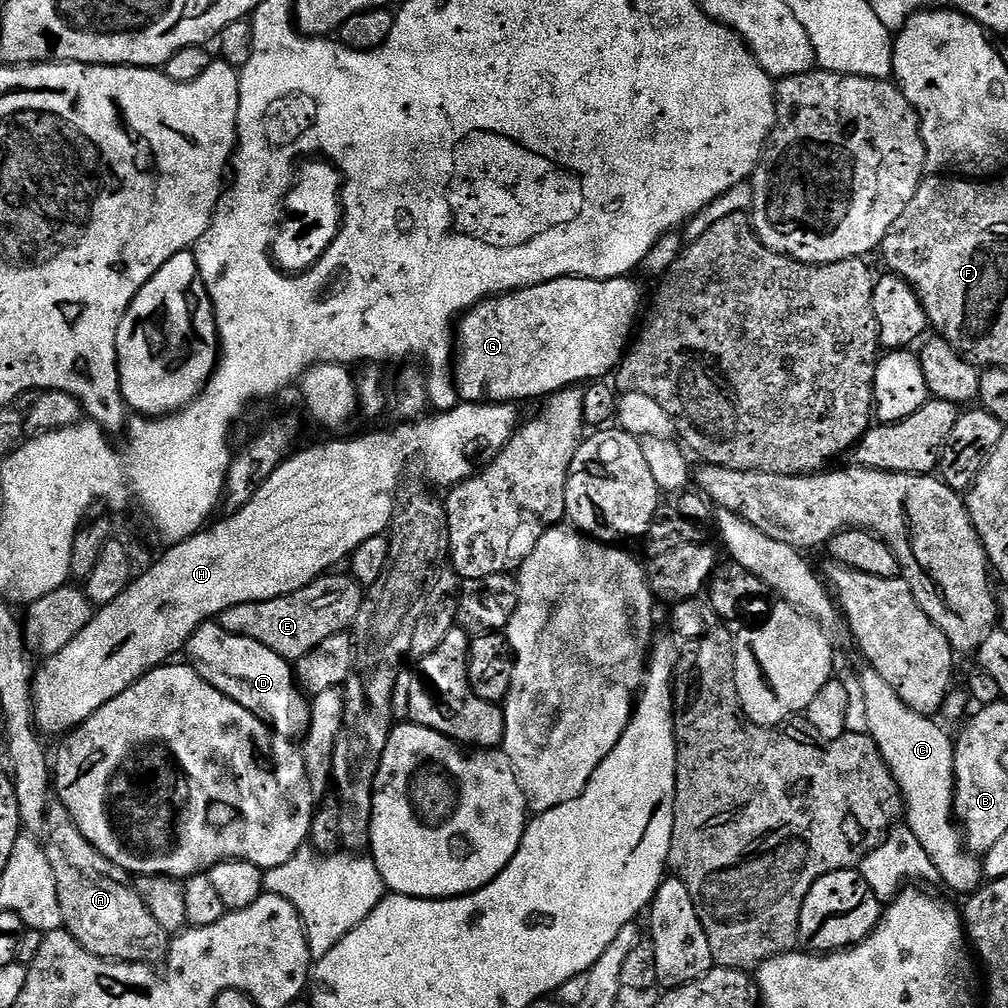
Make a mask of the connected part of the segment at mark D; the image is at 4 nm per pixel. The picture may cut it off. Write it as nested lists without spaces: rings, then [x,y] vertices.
[[[209,622],[201,624],[188,640],[186,660],[205,682],[214,686],[214,690],[250,710],[250,714],[267,724],[275,735],[293,742],[308,735],[312,717],[309,697],[296,683],[293,665],[274,654],[270,646],[262,646],[262,642],[254,642],[254,638],[235,636],[220,623]]]

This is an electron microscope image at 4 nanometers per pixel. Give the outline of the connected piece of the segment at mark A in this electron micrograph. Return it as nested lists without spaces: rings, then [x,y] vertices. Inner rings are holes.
[[[59,802],[49,803],[48,811],[44,813],[44,827],[42,829],[42,843],[44,853],[50,862],[50,870],[54,870],[54,878],[58,886],[58,906],[62,906],[62,918],[64,919],[64,928],[78,941],[86,950],[90,950],[90,954],[94,954],[98,958],[106,958],[107,960],[127,960],[130,964],[151,964],[159,965],[159,960],[163,961],[168,954],[168,945],[170,943],[169,933],[164,931],[162,926],[158,926],[158,922],[154,918],[154,914],[150,914],[150,910],[146,910],[146,902],[142,902],[142,898],[137,894],[135,887],[129,883],[129,873],[119,868],[114,862],[110,862],[110,858],[106,858],[98,851],[88,839],[81,834],[78,826],[68,816],[66,806]]]

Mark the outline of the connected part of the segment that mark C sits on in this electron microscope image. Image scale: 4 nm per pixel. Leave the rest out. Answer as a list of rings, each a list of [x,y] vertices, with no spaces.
[[[873,668],[859,669],[863,695],[866,697],[867,735],[878,746],[882,758],[900,787],[906,809],[906,823],[922,842],[930,862],[938,870],[942,884],[956,892],[971,894],[981,887],[982,864],[968,851],[961,829],[954,819],[956,775],[954,774],[953,737],[947,736],[933,717],[923,716],[906,706],[894,689]]]

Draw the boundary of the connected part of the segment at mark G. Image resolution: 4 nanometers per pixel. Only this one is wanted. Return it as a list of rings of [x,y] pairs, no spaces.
[[[563,276],[545,284],[520,288],[517,292],[506,292],[503,296],[489,296],[488,299],[481,300],[470,311],[459,317],[458,327],[454,332],[454,383],[456,391],[459,392],[461,401],[470,404],[507,404],[509,402],[521,402],[520,400],[537,399],[536,401],[539,401],[541,398],[551,396],[553,392],[561,392],[563,388],[580,386],[585,382],[599,381],[601,378],[607,377],[604,375],[608,371],[611,373],[624,359],[624,354],[630,347],[630,341],[633,339],[634,329],[637,327],[641,312],[640,288],[632,281],[632,278],[587,280],[584,276]]]

